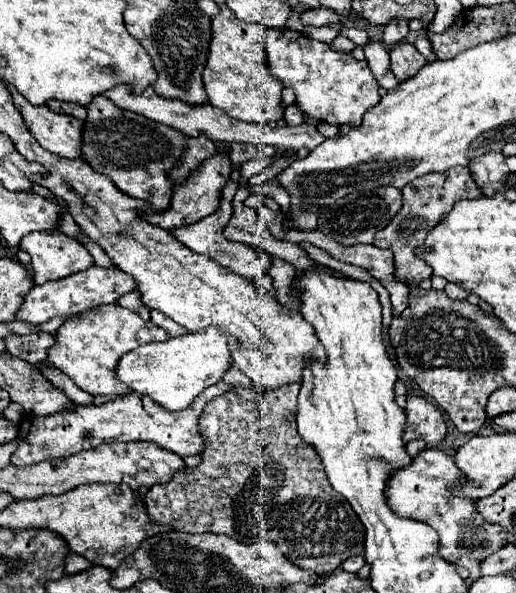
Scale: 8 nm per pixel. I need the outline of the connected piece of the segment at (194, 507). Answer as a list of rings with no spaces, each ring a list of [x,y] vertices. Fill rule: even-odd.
[[[290,382],[288,386],[282,386],[278,390],[272,390],[272,392],[266,392],[260,400],[256,402],[248,402],[248,400],[242,400],[240,396],[236,396],[234,392],[226,392],[218,398],[214,398],[212,402],[206,404],[202,416],[200,416],[200,436],[204,438],[204,454],[202,454],[202,462],[194,468],[182,468],[178,470],[170,482],[166,484],[156,484],[152,486],[152,490],[148,490],[144,502],[146,502],[146,508],[148,508],[148,516],[152,518],[152,522],[156,524],[166,524],[166,526],[172,526],[174,530],[180,530],[180,532],[216,532],[216,534],[226,534],[242,544],[256,544],[258,540],[270,540],[270,542],[276,542],[280,544],[280,552],[296,566],[304,568],[304,570],[312,570],[316,574],[328,574],[328,572],[334,572],[336,568],[340,568],[340,564],[350,558],[350,556],[360,556],[364,554],[364,526],[360,522],[360,518],[356,516],[356,512],[352,510],[352,506],[348,504],[348,500],[338,494],[330,482],[328,482],[328,476],[326,476],[326,470],[324,470],[324,464],[316,452],[314,446],[310,446],[308,442],[304,442],[298,432],[296,432],[296,396],[298,396],[298,390],[300,390],[300,382]]]

